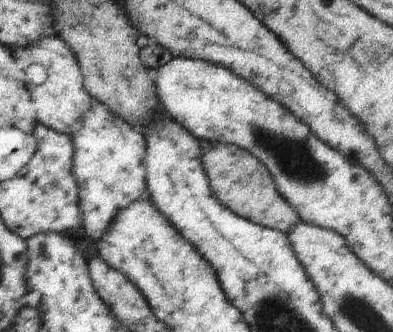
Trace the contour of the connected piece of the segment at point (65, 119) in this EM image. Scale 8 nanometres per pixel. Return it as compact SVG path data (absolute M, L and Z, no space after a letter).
M54 35L34 41L16 51L18 51L18 69L22 69L22 73L26 73L26 69L32 65L40 65L46 75L46 79L40 85L34 85L30 83L30 79L26 79L28 97L32 97L32 113L36 113L36 121L44 123L46 127L50 125L50 129L67 136L72 135L77 128L76 123L79 124L79 119L83 118L91 108L94 100L85 88L83 73L74 52L60 37L54 37Z

